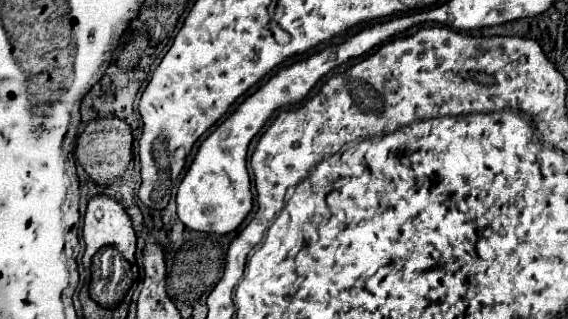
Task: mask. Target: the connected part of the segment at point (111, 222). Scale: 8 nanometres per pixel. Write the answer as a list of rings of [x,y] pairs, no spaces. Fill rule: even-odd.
[[[96,194],[88,200],[84,216],[84,242],[86,252],[82,262],[86,268],[102,246],[116,246],[118,252],[134,264],[136,234],[132,230],[130,216],[122,204],[108,194]]]

